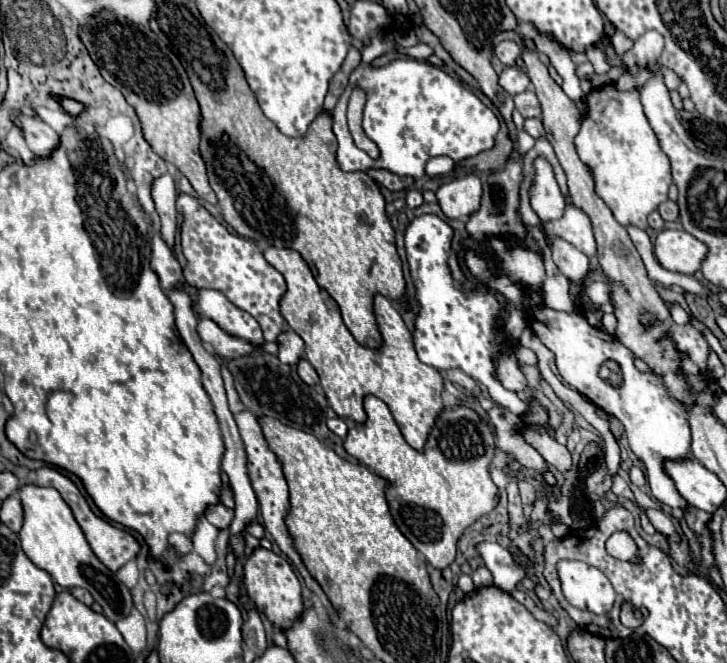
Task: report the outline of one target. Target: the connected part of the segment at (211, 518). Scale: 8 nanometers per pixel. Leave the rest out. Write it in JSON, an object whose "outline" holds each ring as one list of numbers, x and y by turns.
{"outline":[[219,505,219,507,211,507,211,511,207,511,205,519,221,531,221,529,227,529,231,525,231,515,233,515,233,509,227,509,225,505]]}

